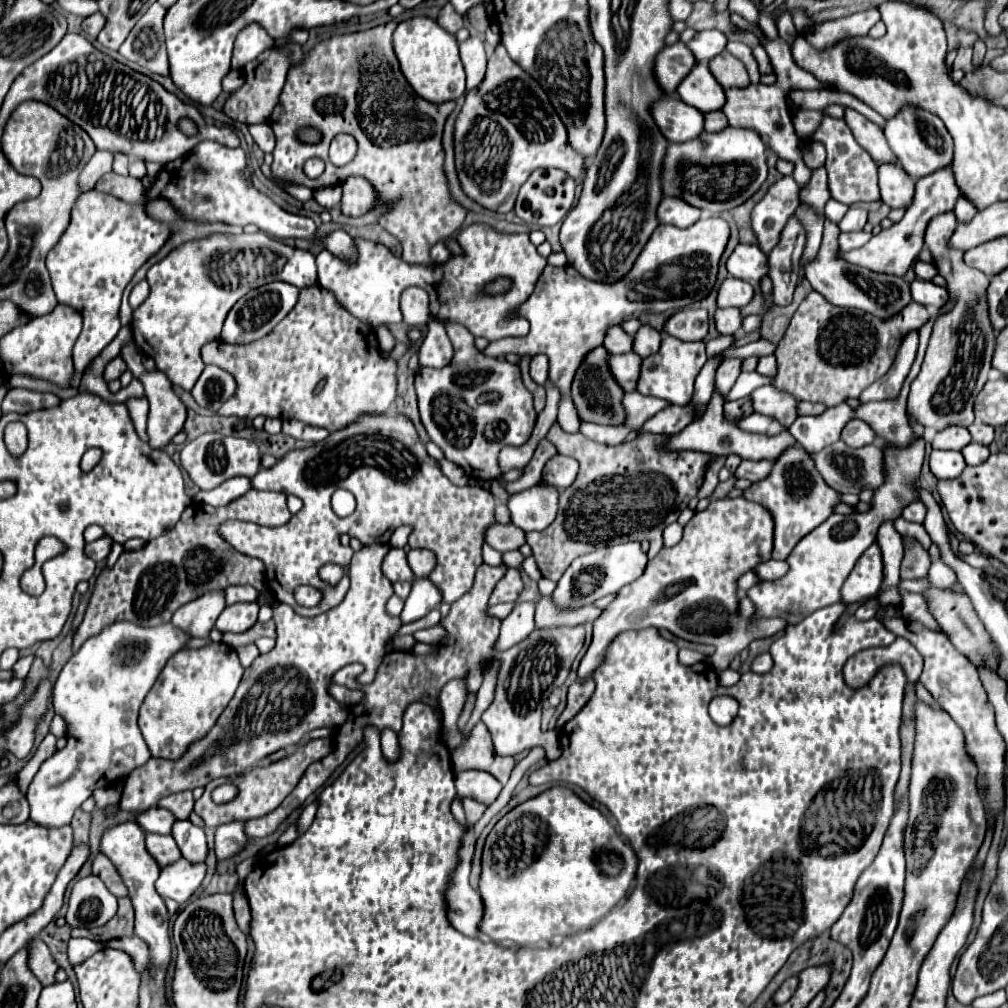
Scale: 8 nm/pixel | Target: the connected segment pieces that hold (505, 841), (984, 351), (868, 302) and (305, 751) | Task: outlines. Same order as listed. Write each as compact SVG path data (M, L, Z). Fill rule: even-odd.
M549 788L507 812L487 836L479 878L485 912L479 930L493 942L511 940L517 946L575 934L593 926L627 896L635 870L637 858L633 848L617 836L599 810L585 804L569 788Z
M945 212L935 216L925 232L925 244L933 254L933 264L945 278L945 288L955 304L949 312L937 316L921 372L911 382L911 392L907 398L909 414L913 414L925 428L935 430L945 430L947 426L969 426L973 422L973 400L987 382L987 372L991 368L991 356L995 350L993 338L997 336L989 324L989 306L985 300L989 276L985 276L981 270L969 268L963 262L963 252L949 246L949 236L955 232L955 228L955 214ZM959 326L963 336L963 352L959 348Z
M825 220L821 250L819 250L817 258L813 262L809 262L805 268L805 278L811 282L813 290L819 292L829 304L839 306L839 308L863 310L867 314L877 316L879 320L889 320L889 318L897 316L897 312L901 312L911 302L909 284L899 276L877 274L877 272L865 270L861 266L855 266L855 264L849 264L849 262L837 258L837 250L839 250L837 236L839 236L839 226L833 224L831 220Z
M321 738L321 740L309 740L305 744L299 744L293 754L287 754L285 758L281 758L279 762L273 762L269 766L259 766L259 768L253 768L251 772L247 772L243 778L235 780L237 786L239 786L239 796L237 800L231 800L229 804L215 804L211 800L211 790L219 784L225 784L229 782L227 778L217 778L217 780L211 780L207 786L205 786L205 792L203 796L195 802L195 812L203 818L205 826L211 826L211 828L217 828L221 824L227 824L227 822L233 822L233 820L239 820L239 822L247 822L251 818L259 818L259 816L265 816L267 812L275 810L291 792L293 788L299 784L301 776L305 774L307 766L325 758L329 752L331 752L331 740L327 738Z

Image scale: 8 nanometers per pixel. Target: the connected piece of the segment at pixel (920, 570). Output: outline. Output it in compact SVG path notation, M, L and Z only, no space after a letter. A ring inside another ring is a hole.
M905 536L903 546L905 546L905 556L901 560L901 580L925 578L931 566L931 558L923 548L923 544L915 538Z

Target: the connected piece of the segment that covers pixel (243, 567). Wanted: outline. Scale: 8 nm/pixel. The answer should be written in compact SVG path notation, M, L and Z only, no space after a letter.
M249 490L245 496L235 498L231 504L227 504L223 508L213 508L213 506L207 506L207 504L187 506L183 516L179 518L179 522L171 530L167 530L163 536L147 542L145 548L141 548L137 552L123 552L113 568L105 568L97 576L95 588L91 590L91 598L89 598L85 618L75 632L73 652L77 652L77 648L81 648L81 642L85 642L89 636L95 636L105 626L119 622L119 620L129 620L129 622L135 622L139 626L157 626L157 624L169 622L177 608L199 598L201 594L205 594L209 590L219 590L219 588L225 590L227 586L233 586L233 584L249 584L249 586L255 586L257 590L265 590L265 566L263 566L263 562L255 560L255 558L241 556L223 538L219 538L217 528L219 528L221 522L228 520L248 521L261 526L283 526L283 524L289 522L289 518L291 518L291 512L287 510L287 502L285 502L283 492Z

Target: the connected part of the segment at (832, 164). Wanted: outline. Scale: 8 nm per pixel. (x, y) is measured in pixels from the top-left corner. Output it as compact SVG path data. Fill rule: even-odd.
M829 114L823 116L819 128L811 136L811 140L821 142L827 150L827 174L829 174L829 190L831 196L843 204L855 204L855 202L875 202L881 200L879 186L877 186L877 166L871 160L871 156L855 142L849 126L843 118L833 118Z

